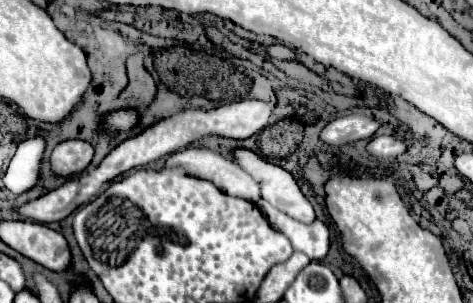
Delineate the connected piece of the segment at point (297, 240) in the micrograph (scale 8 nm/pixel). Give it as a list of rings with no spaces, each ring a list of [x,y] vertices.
[[[319,218],[309,224],[287,220],[285,228],[279,232],[283,232],[291,240],[293,250],[307,254],[311,260],[323,260],[329,250],[329,228]]]

